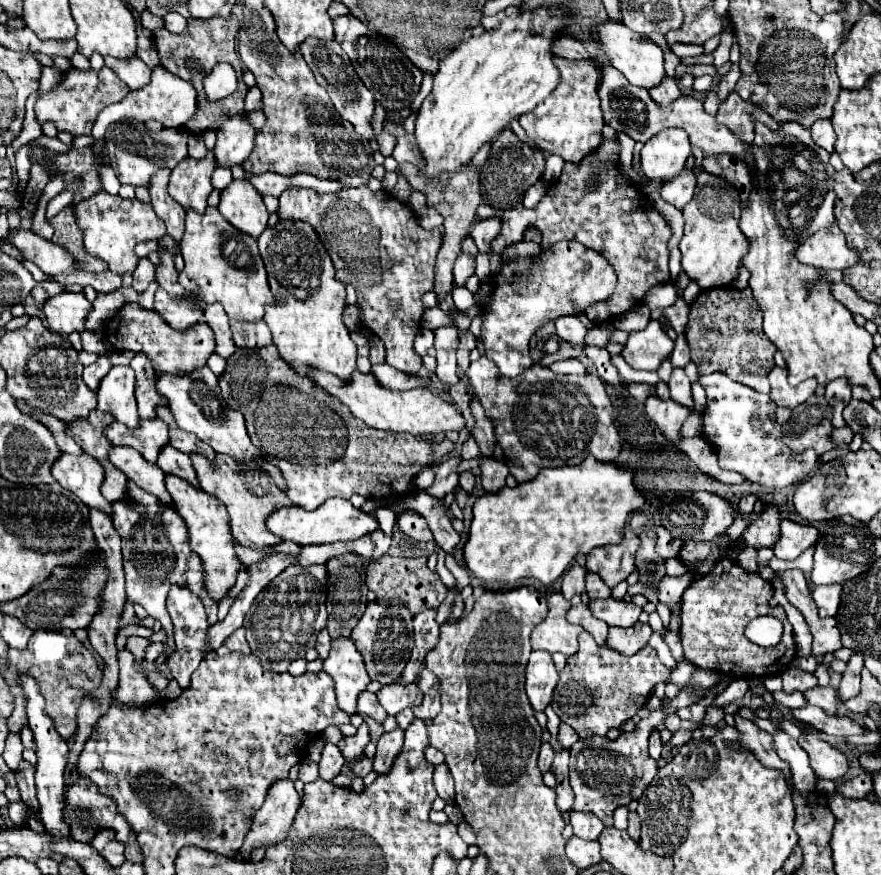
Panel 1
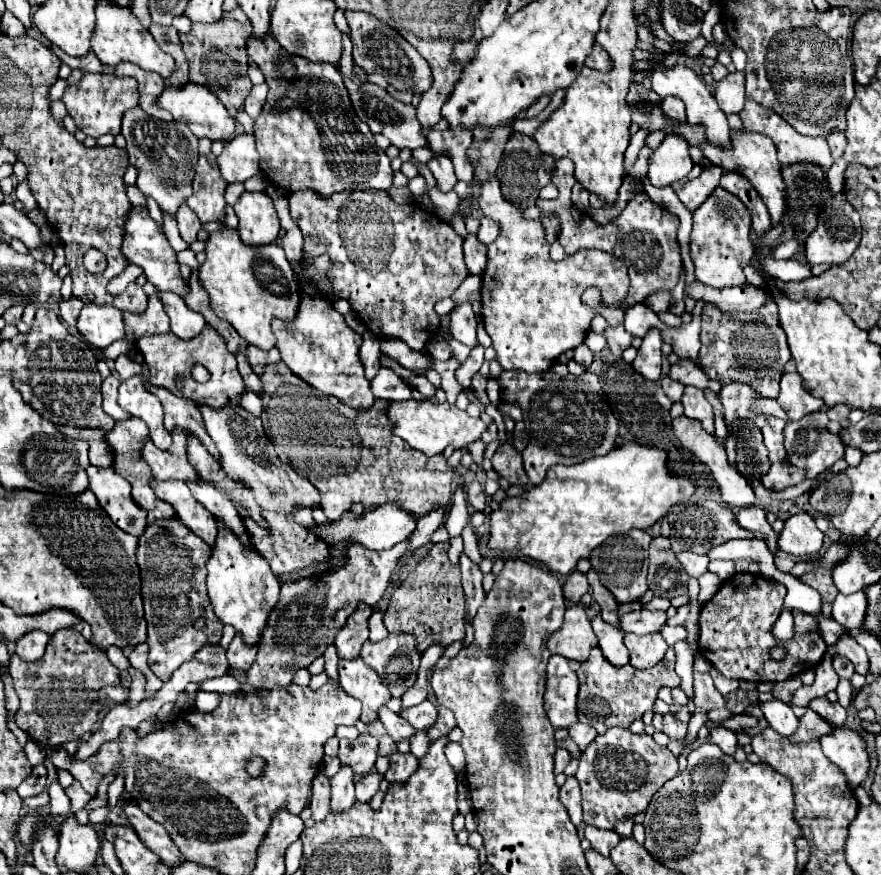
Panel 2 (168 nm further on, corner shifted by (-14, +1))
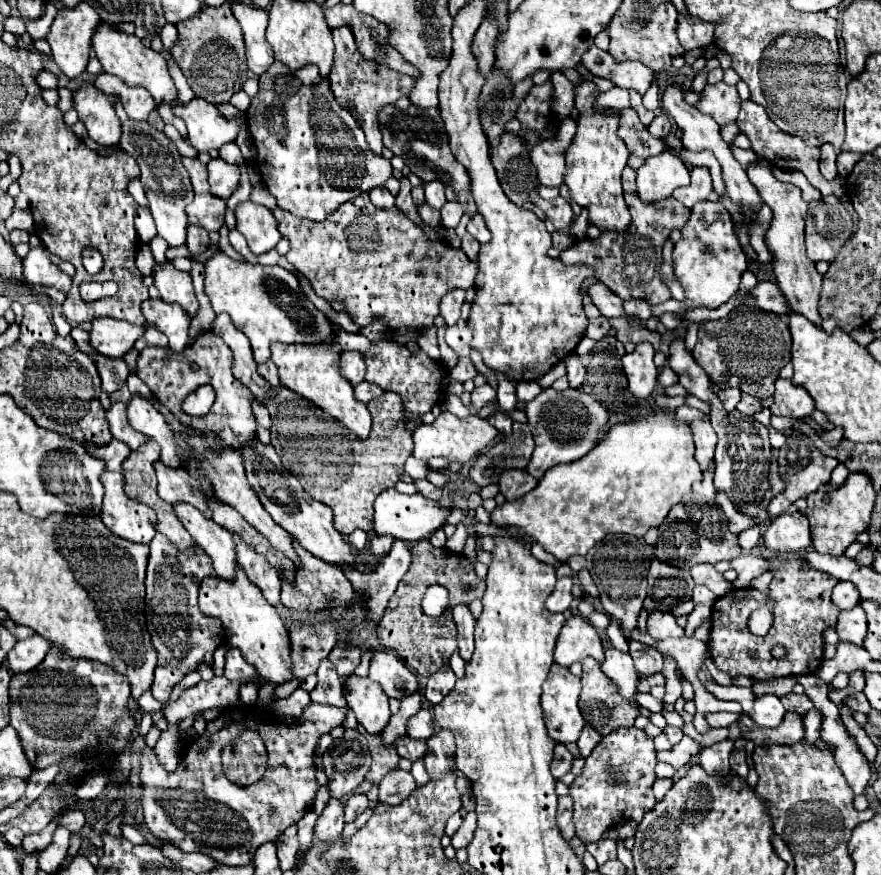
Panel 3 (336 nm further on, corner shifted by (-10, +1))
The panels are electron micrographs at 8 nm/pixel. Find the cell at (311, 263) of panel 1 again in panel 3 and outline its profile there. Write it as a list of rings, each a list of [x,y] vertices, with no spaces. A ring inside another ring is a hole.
[[[280,342],[272,344],[272,360],[278,366],[280,384],[284,388],[296,392],[298,396],[310,400],[314,406],[322,408],[334,420],[342,422],[348,430],[352,430],[356,434],[356,438],[366,440],[370,436],[372,416],[370,416],[366,404],[356,402],[352,384],[338,374],[340,352],[342,350],[338,348],[338,344],[332,344],[332,346],[300,346],[300,344],[284,346]]]

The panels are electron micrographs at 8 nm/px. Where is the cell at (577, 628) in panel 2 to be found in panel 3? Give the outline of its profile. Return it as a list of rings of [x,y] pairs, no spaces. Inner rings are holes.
[[[576,614],[566,620],[560,630],[554,650],[554,662],[564,668],[570,668],[574,662],[582,662],[586,656],[604,662],[602,640],[604,634],[600,634],[586,618]]]

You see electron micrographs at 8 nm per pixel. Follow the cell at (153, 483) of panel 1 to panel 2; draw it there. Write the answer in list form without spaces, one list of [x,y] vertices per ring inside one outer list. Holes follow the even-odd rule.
[[[152,478],[150,486],[160,500],[166,500],[168,504],[172,504],[178,518],[196,536],[200,536],[208,544],[212,544],[216,540],[216,522],[214,522],[212,514],[208,514],[208,510],[204,510],[204,506],[200,506],[196,502],[196,498],[192,498],[192,492],[188,490],[186,482],[180,482],[180,480],[160,482],[160,480]]]

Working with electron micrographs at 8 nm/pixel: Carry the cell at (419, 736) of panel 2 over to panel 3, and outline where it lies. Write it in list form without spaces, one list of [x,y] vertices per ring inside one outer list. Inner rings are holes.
[[[416,762],[416,764],[412,764],[412,776],[414,776],[414,780],[416,780],[416,786],[426,786],[428,782],[430,782],[430,778],[428,778],[428,774],[426,774],[426,770],[424,770],[424,764],[422,762]]]

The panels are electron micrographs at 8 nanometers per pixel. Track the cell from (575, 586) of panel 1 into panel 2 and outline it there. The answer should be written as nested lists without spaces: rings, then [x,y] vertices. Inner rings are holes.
[[[572,572],[564,584],[564,596],[572,602],[572,604],[580,604],[580,598],[590,590],[588,578],[584,572]]]

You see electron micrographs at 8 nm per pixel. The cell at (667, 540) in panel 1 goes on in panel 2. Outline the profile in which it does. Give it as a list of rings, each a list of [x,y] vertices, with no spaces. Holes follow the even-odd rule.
[[[678,552],[676,554],[678,562],[684,566],[684,570],[690,574],[690,576],[700,576],[706,572],[706,566],[708,566],[708,558],[704,556],[698,556],[698,554],[692,554],[692,552]]]

